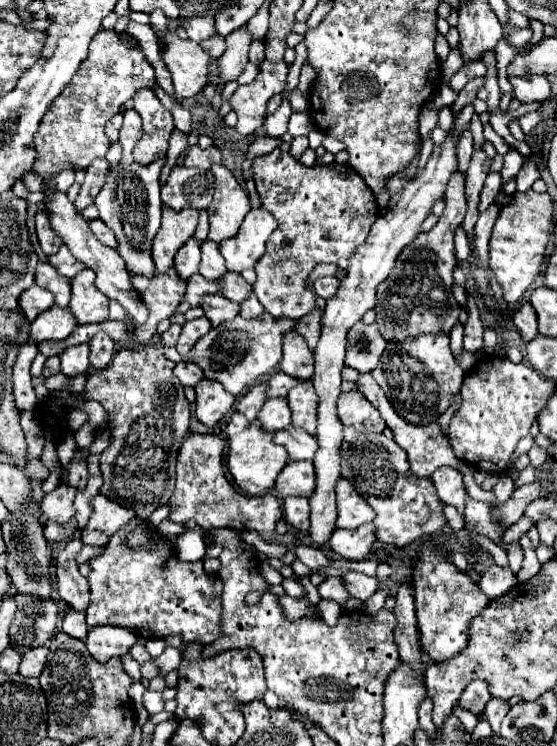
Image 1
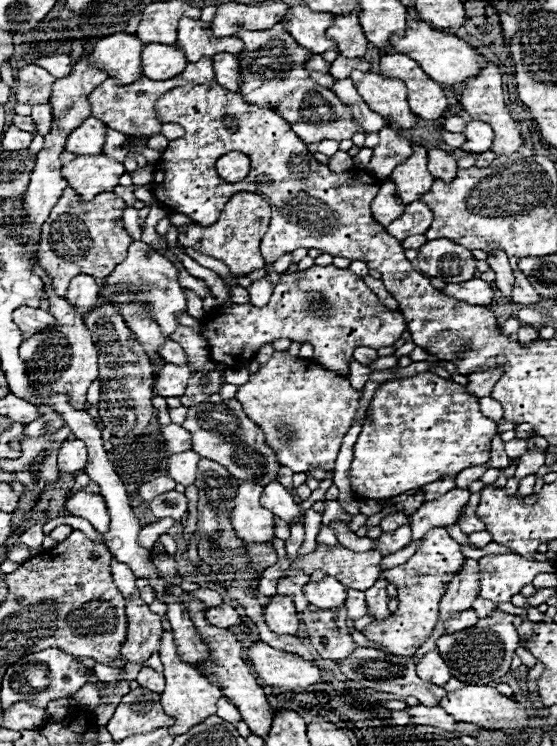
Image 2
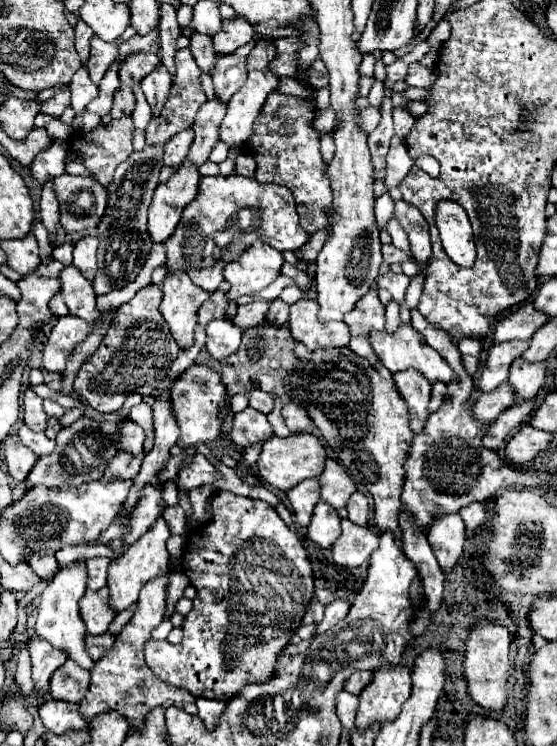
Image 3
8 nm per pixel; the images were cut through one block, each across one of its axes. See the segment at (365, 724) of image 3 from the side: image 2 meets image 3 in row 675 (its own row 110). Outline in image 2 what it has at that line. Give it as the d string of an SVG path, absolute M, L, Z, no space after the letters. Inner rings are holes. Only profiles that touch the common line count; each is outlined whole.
M358 72L350 74L358 94L364 102L384 118L390 118L392 128L412 128L416 116L410 112L406 100L406 84L396 78L386 78L378 72Z

